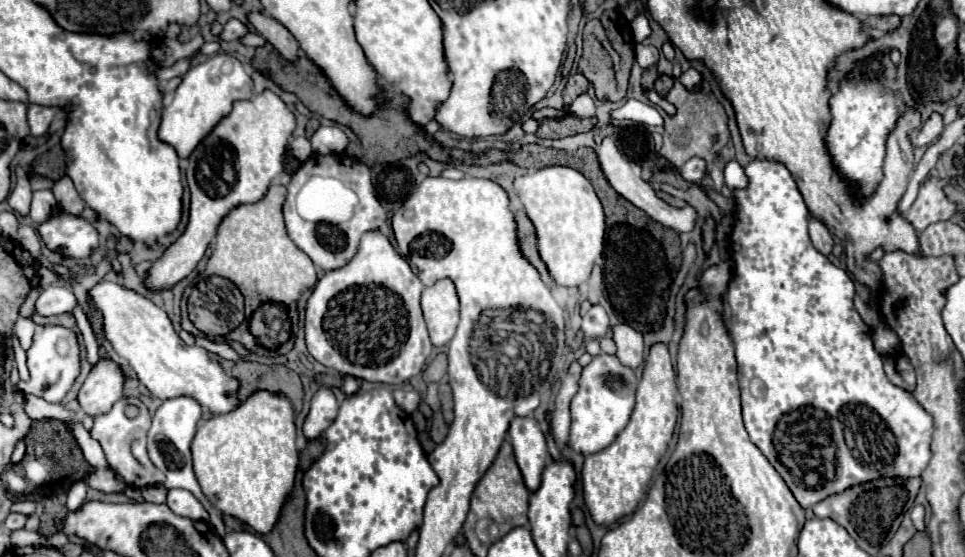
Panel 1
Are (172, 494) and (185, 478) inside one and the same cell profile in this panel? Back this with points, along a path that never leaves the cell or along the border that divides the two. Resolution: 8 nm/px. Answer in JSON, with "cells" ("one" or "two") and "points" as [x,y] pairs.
{"cells":"two","points":[[168,490],[181,488],[193,493],[208,511],[210,515],[209,522]]}

